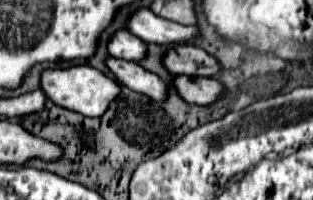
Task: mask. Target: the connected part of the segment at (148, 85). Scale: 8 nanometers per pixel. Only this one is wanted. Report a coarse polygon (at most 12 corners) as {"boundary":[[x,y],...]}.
{"boundary":[[112,56],[116,80],[152,100],[168,98],[168,84],[140,64]]}

